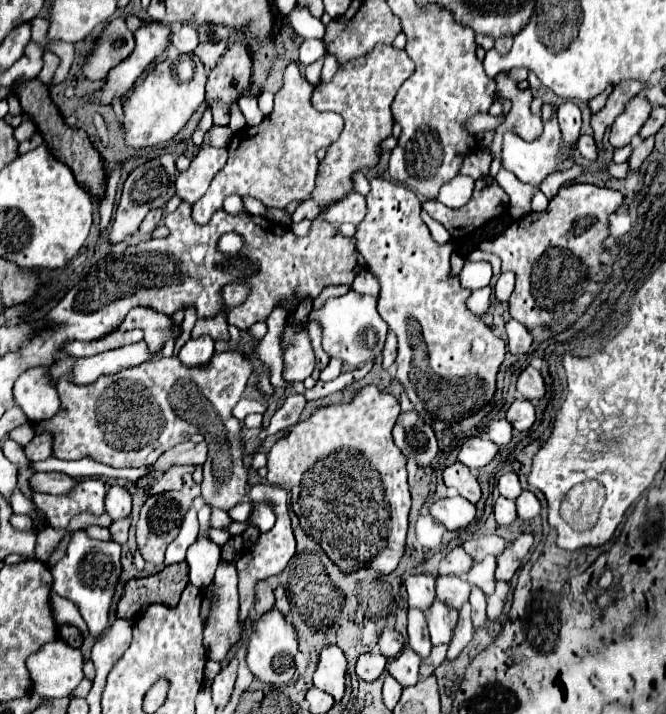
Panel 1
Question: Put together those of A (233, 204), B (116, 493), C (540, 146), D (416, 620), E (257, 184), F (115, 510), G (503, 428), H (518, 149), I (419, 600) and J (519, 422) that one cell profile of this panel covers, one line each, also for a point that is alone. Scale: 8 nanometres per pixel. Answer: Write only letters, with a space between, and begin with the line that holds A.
A
B F
C H
D
E
G
I
J

